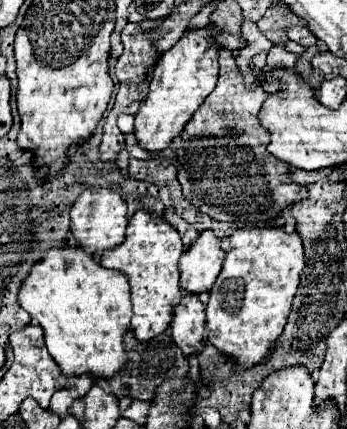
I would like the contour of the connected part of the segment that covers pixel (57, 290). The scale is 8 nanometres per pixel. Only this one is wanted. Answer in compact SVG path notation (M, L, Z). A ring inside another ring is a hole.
M80 247L50 249L46 253L46 259L36 263L32 267L32 273L22 283L18 301L20 301L20 307L26 309L30 317L44 329L46 347L52 359L62 369L62 375L78 377L86 373L92 379L110 379L126 363L126 349L122 339L124 339L124 333L130 329L130 319L132 319L128 279L120 271L104 269L84 249Z

